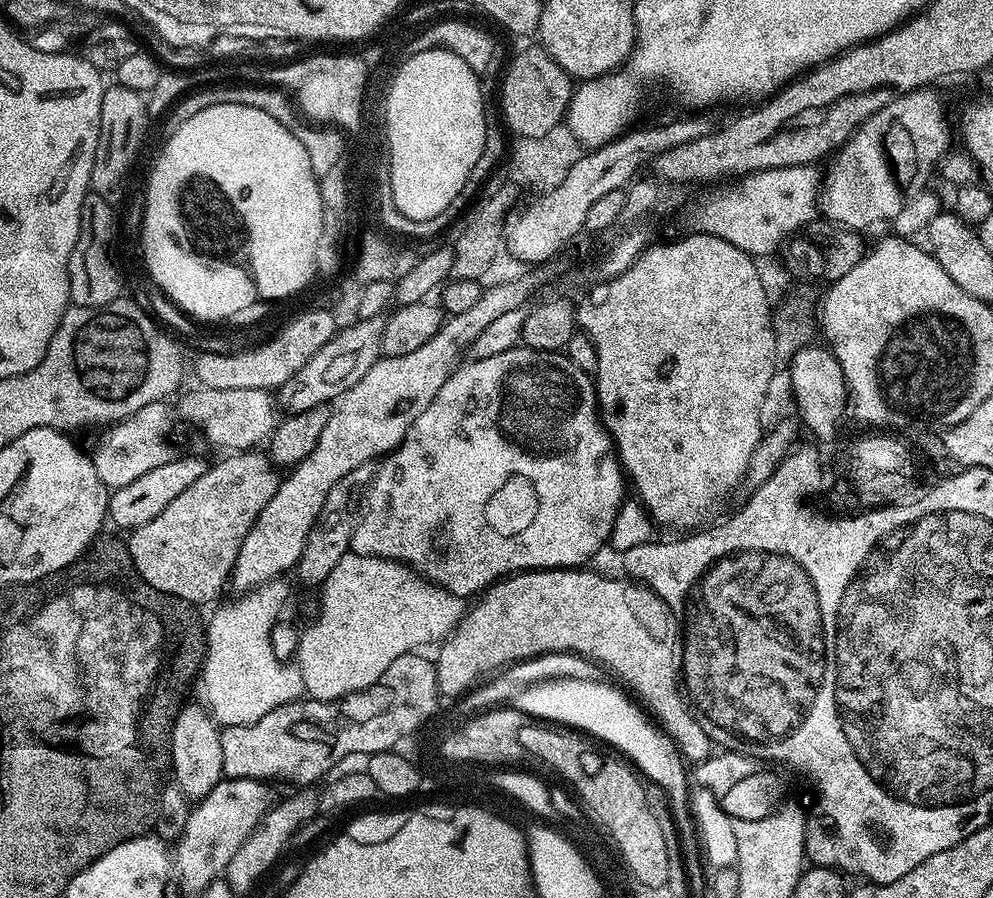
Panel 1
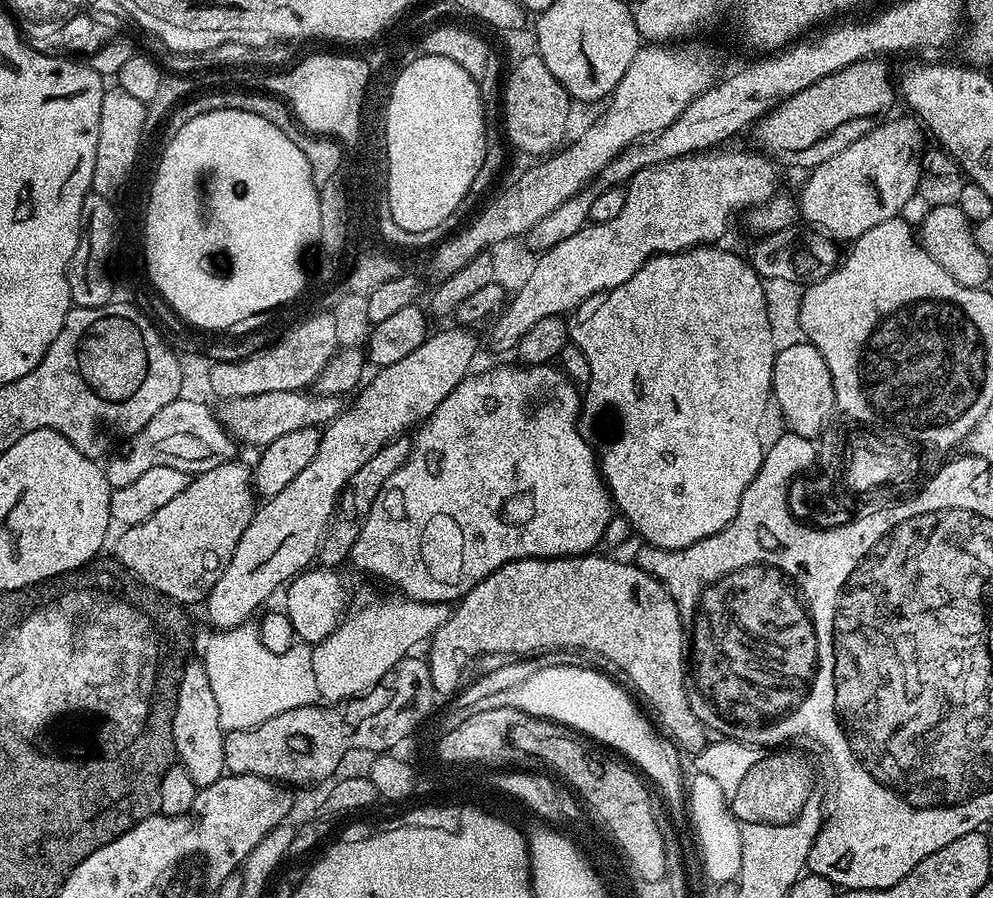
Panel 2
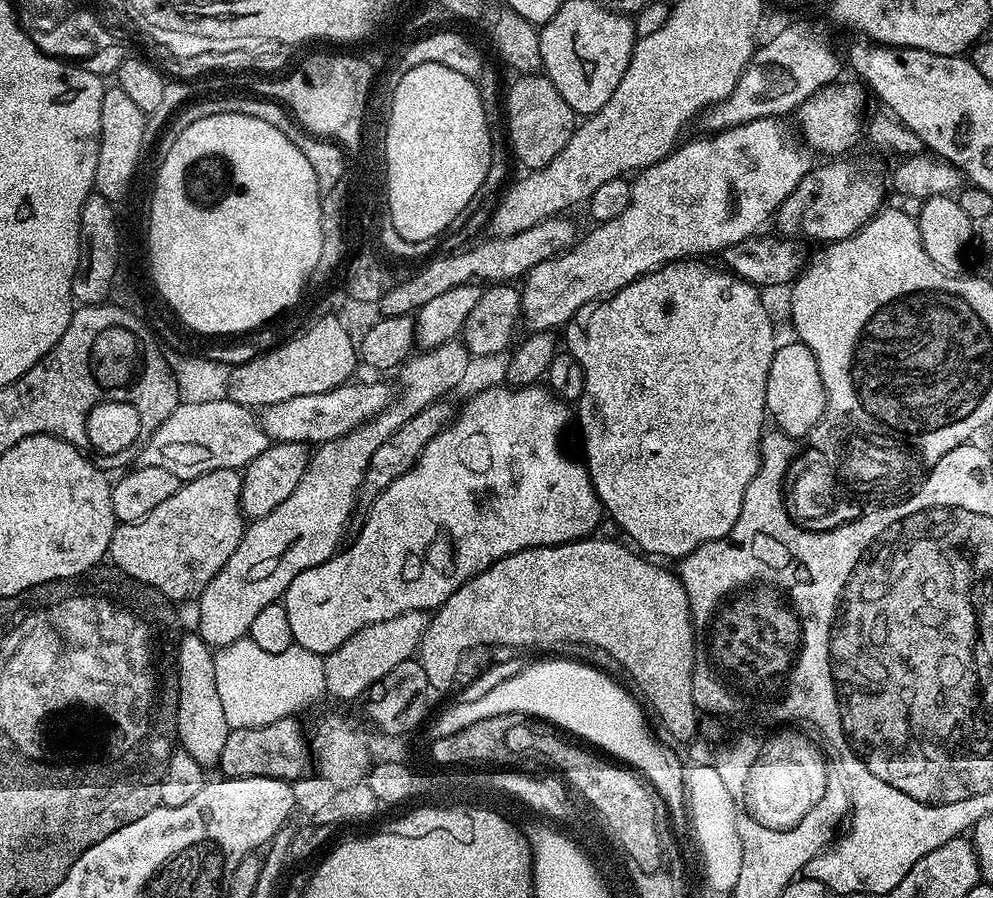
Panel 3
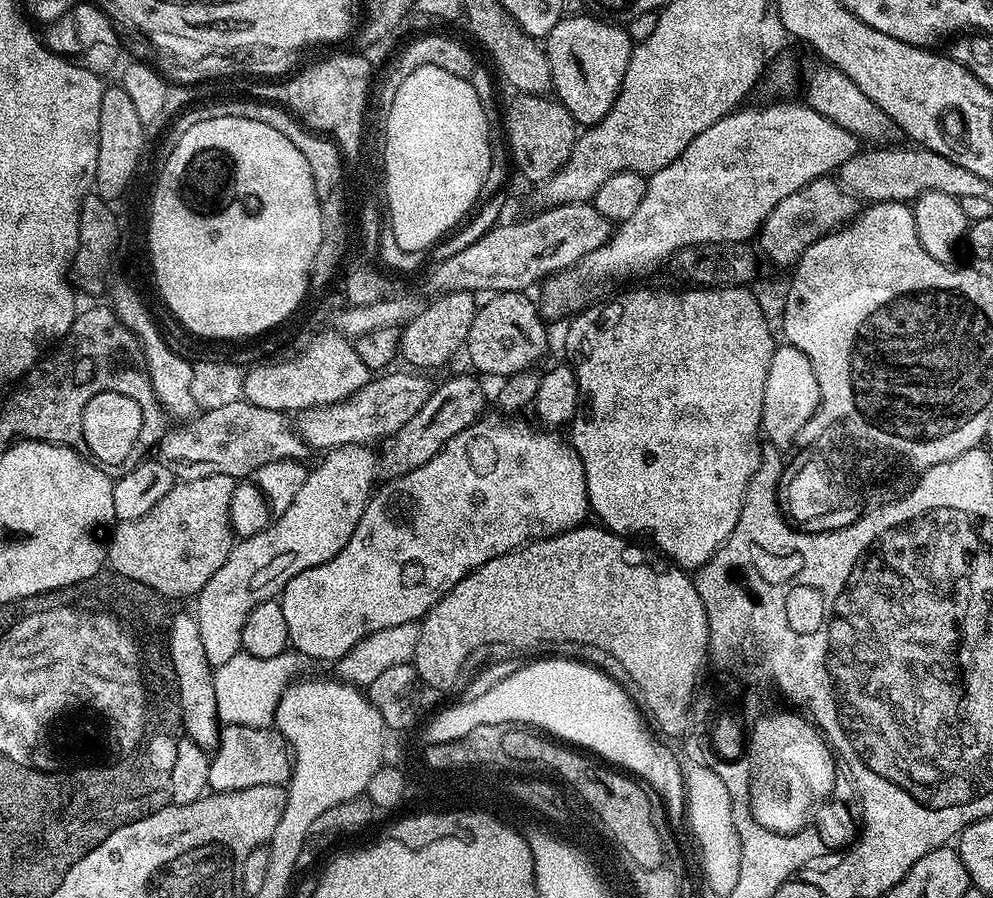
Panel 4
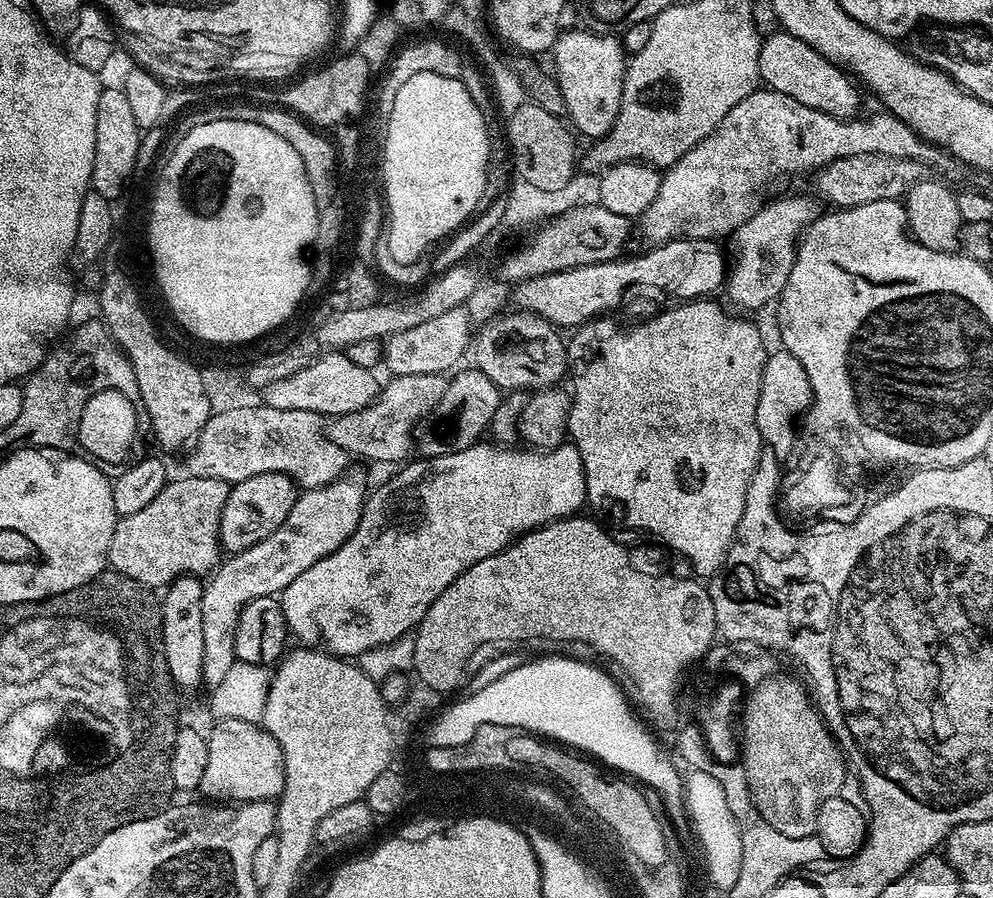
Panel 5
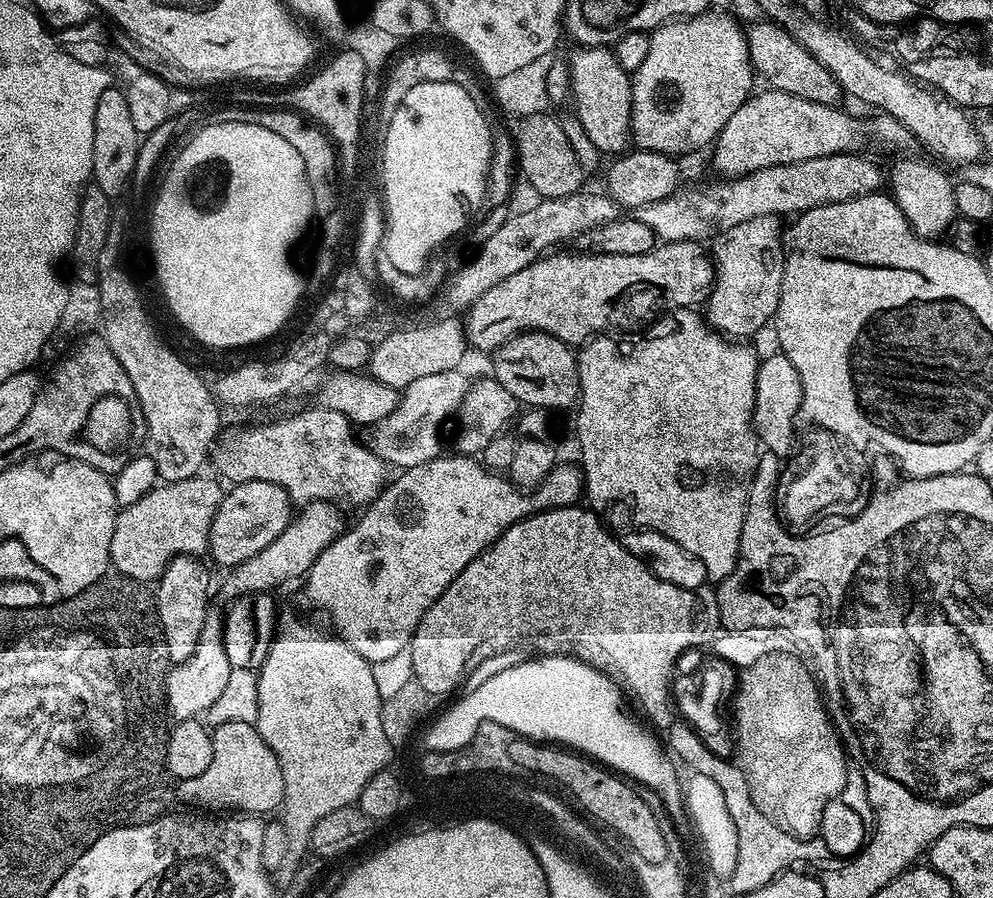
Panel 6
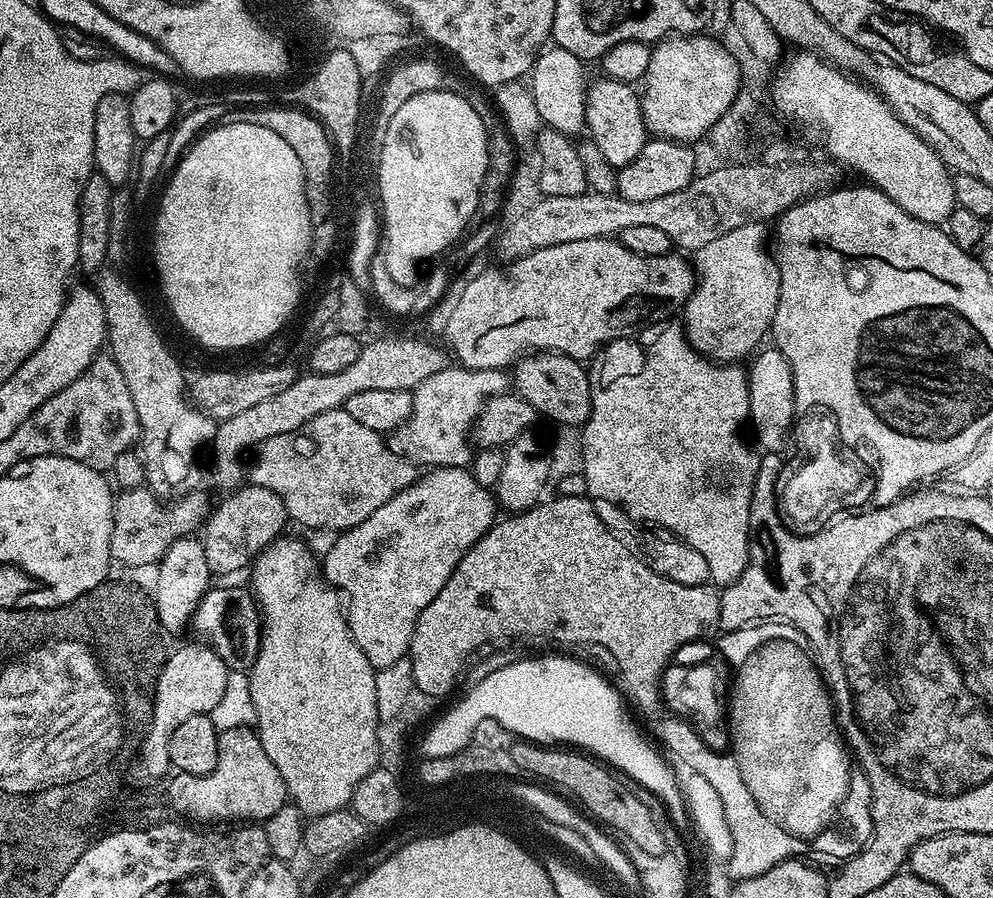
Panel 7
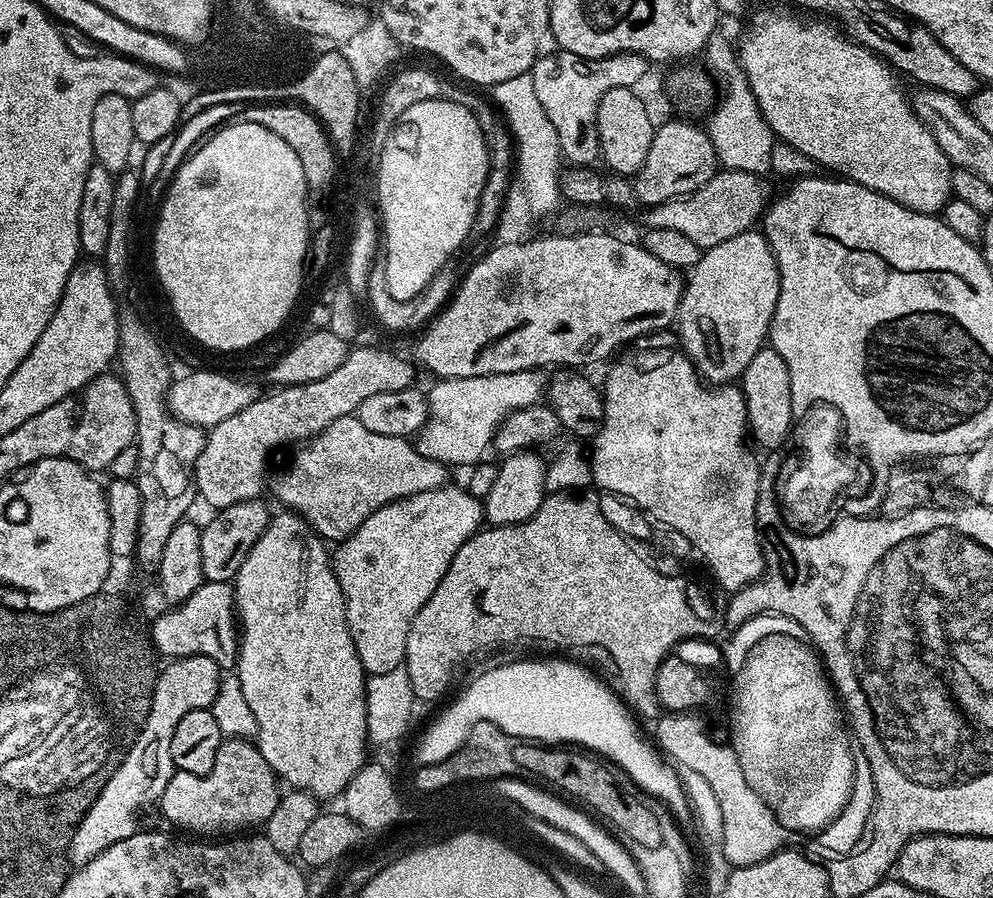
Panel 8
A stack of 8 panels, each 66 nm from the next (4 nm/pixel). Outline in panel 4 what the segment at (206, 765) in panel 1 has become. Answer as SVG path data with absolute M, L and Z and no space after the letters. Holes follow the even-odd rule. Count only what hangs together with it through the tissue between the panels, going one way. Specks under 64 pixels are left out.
M191 611L180 612L171 617L168 625L168 653L174 666L174 674L180 691L180 723L183 735L189 736L198 746L214 750L220 741L220 715L218 698L214 694L216 677L212 663L206 658L202 647L202 633Z

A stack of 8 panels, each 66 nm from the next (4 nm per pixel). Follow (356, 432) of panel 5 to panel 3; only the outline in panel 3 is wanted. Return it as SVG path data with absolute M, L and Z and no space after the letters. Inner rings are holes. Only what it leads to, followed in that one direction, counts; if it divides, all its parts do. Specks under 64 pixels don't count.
M349 382L322 394L304 394L302 398L290 398L259 409L260 428L269 441L285 444L319 446L342 438L387 408L394 396L394 392L384 384L356 383Z

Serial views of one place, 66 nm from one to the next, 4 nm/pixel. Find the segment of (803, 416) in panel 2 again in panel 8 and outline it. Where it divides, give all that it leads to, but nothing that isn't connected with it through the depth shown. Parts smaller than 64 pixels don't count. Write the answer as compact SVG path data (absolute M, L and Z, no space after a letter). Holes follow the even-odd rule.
M765 346L754 354L750 366L746 366L742 377L742 391L746 410L748 411L748 427L750 436L757 445L768 448L764 450L780 450L790 440L792 427L792 399L790 398L790 370L786 370L786 361L782 354L771 346Z

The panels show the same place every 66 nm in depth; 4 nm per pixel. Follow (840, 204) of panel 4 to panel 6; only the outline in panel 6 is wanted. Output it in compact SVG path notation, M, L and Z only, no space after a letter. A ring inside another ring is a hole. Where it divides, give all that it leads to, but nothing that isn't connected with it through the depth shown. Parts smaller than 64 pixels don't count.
M780 216L756 217L720 233L711 241L710 259L716 270L712 293L706 301L706 319L717 332L729 338L748 338L778 310L782 274L784 273L784 240Z

